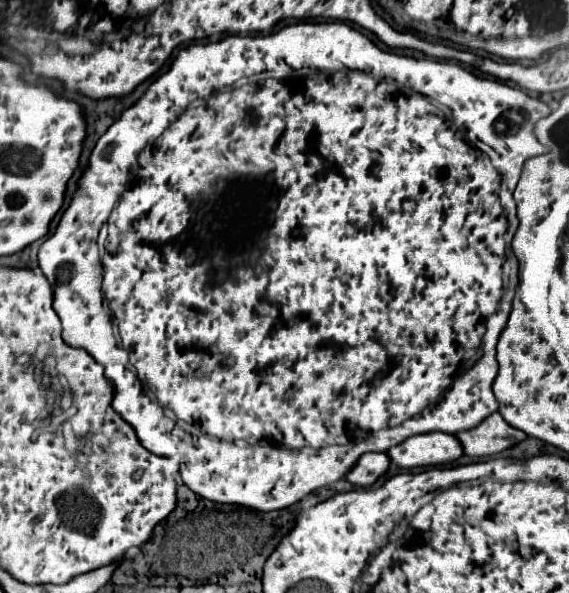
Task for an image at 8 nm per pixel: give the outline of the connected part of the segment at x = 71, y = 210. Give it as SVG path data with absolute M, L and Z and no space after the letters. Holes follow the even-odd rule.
M340 21L320 22L317 24L314 22L298 22L298 24L282 26L280 30L270 32L270 34L260 34L260 36L238 36L238 34L234 34L234 36L226 36L226 38L222 38L222 40L218 40L218 42L192 44L192 46L188 46L188 48L182 48L182 50L178 52L178 56L174 58L174 62L170 64L168 72L160 74L160 76L148 86L148 90L144 92L144 96L142 96L134 106L130 106L128 110L124 110L122 116L120 116L120 120L116 120L116 122L108 128L108 132L96 142L96 146L94 146L94 150L92 150L92 156L90 156L90 166L88 166L88 170L84 172L84 176L80 178L80 188L78 188L76 196L72 198L72 204L70 204L68 210L64 212L64 216L62 216L62 220L60 220L56 232L54 232L50 238L46 238L44 244L40 246L38 262L40 262L40 268L42 268L46 280L48 280L50 286L52 286L52 292L54 292L54 310L56 310L58 318L62 320L62 338L64 338L64 342L66 342L68 346L72 346L72 348L84 348L98 364L104 366L104 376L112 382L112 388L114 388L112 408L134 428L134 432L136 432L140 444L142 444L146 450L150 450L152 454L160 454L160 456L180 456L180 470L182 470L180 474L182 474L184 484L186 484L192 492L196 492L198 496L208 498L208 500L212 500L212 502L240 504L240 506L248 506L248 508L262 510L262 512L284 510L284 508L288 508L288 506L292 506L292 504L304 500L304 498L306 498L308 494L312 494L314 490L342 480L342 478L356 466L356 462L360 460L360 456L366 454L366 452L388 452L392 446L396 446L396 444L400 444L402 440L406 440L406 438L416 434L428 434L428 432L458 434L458 432L462 432L462 430L476 428L476 426L482 422L482 418L494 414L494 412L498 410L498 406L500 406L498 400L496 400L496 396L492 394L492 382L494 382L496 370L498 370L498 362L496 362L496 342L498 342L498 336L500 336L502 328L504 328L506 322L508 322L508 316L510 316L510 310L512 310L512 300L514 300L516 286L518 286L518 262L516 262L514 254L510 252L510 238L512 238L514 230L508 230L508 232L506 232L508 222L506 222L506 218L502 216L502 208L504 208L504 214L516 214L516 204L514 204L512 192L514 192L514 188L516 188L516 184L518 184L518 180L520 180L522 164L526 162L526 158L534 158L534 156L538 156L538 154L546 154L546 152L548 152L548 148L542 146L542 144L536 140L536 136L534 136L534 124L536 124L540 118L548 116L548 114L550 114L550 108L548 108L544 102L540 102L540 100L528 96L526 92L522 92L522 90L516 88L516 86L508 86L506 82L500 82L500 80L478 78L476 74L468 72L466 68L462 68L462 66L458 66L458 64L454 64L454 62L444 62L444 60L438 62L438 60L432 60L432 58L414 58L414 56L404 56L404 54L396 54L396 52L386 52L386 50L378 48L376 44L372 44L362 32L358 32L358 30L354 30L354 28L350 28L350 26L346 26L344 22ZM302 68L312 68L312 72L308 72L308 74L292 74L292 72L302 70ZM268 70L274 70L274 72L280 72L280 74L288 74L288 76L284 76L284 78L266 78L266 80L260 80L260 82L256 82L256 84L244 84L244 86L240 86L240 88L234 88L232 92L228 92L228 90L224 92L224 90L222 90L222 88L226 88L226 86L232 86L236 80L240 80L240 78L244 78L244 76L254 76L254 74L268 72ZM194 100L202 100L202 102L200 102L198 106L190 106ZM434 102L438 102L438 104L450 108L456 126L452 124L450 116L446 116L446 112L442 112L438 106L434 106ZM136 158L138 158L138 168L136 168L134 176L130 178L130 170L132 170L132 166L136 164ZM106 220L108 220L108 228L110 228L108 232L110 232L110 234L108 234L108 242L106 242L106 254L104 254L104 258L102 258L102 262L100 262L96 240L98 240L100 226L102 226ZM102 264L104 264L104 282L102 282ZM502 264L504 264L504 296L502 296ZM102 292L104 292L106 302L108 302L108 306L110 306L110 315L103 308L104 298ZM480 342L482 342L480 358L478 358L474 364L470 364L470 368L466 368L466 372L462 372L462 376L458 376L460 370L462 370L462 366L464 366L464 362L468 362L468 360L476 354ZM128 356L130 356L130 364L138 370L138 376L136 376L134 368L126 366L126 364L128 364ZM162 406L170 408L170 410L176 414L178 420L186 420L188 424L196 426L198 430L202 428L202 432L206 432L208 436L202 434L202 432L192 434L192 432L180 428L176 420L170 420L170 418L164 416Z

